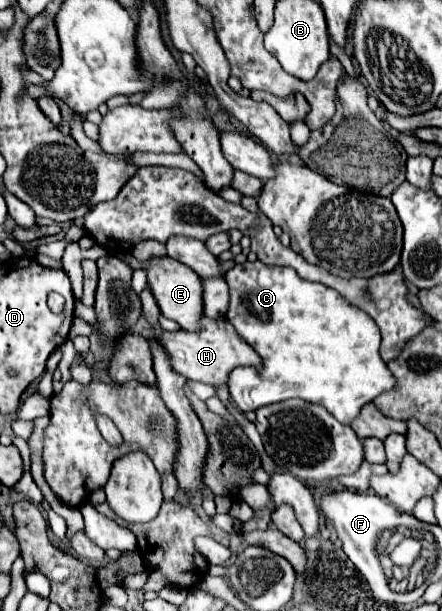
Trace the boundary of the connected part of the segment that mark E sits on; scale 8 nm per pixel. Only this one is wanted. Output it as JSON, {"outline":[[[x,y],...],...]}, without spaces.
{"outline":[[[129,256],[127,262],[133,268],[141,268],[141,266],[147,268],[147,284],[149,284],[153,296],[157,298],[157,304],[159,304],[163,316],[175,320],[183,330],[189,330],[189,332],[197,332],[201,328],[203,284],[201,284],[201,278],[195,272],[191,272],[191,268],[187,268],[185,264],[179,264],[177,260],[171,260],[169,256],[165,256],[165,258],[149,258],[145,264],[135,262]]]}

